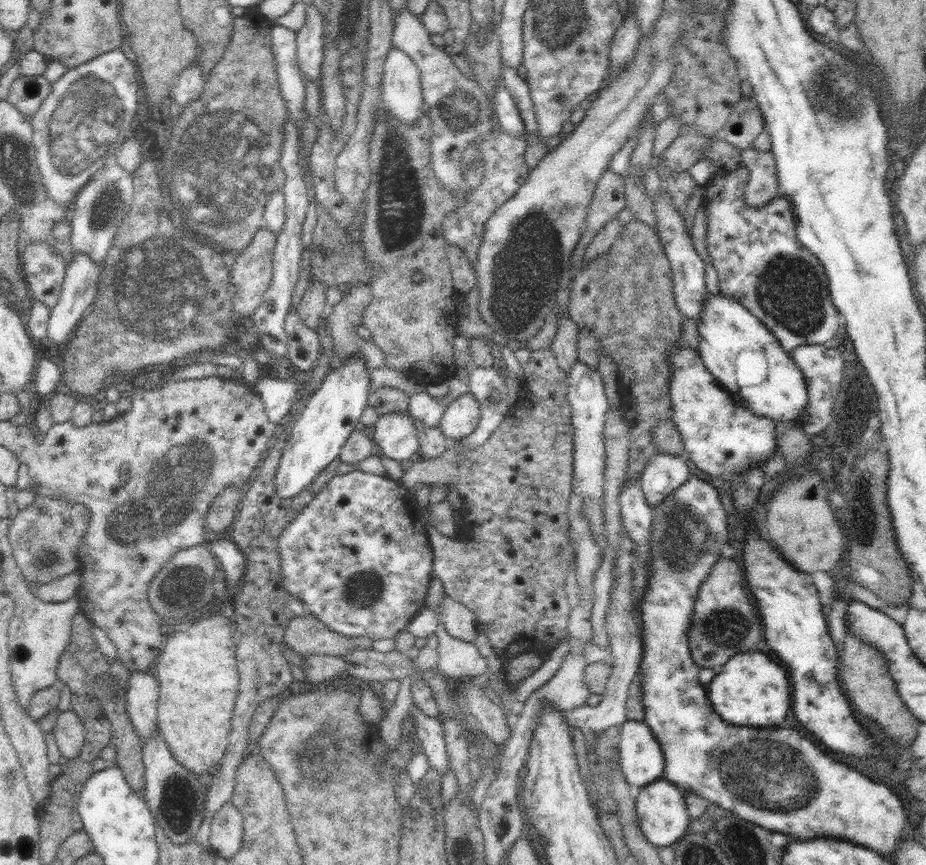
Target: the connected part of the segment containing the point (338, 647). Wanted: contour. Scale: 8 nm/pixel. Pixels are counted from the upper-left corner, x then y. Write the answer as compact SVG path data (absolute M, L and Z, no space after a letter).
M311 613L292 619L283 636L283 644L287 644L289 649L299 657L311 654L330 654L342 657L358 647L371 648L372 641L367 636L356 639L331 630Z

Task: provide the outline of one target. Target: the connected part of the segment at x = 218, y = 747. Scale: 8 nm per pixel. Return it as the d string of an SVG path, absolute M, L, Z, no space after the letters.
M218 615L199 620L196 624L178 626L166 635L164 648L153 666L159 682L157 700L157 725L172 757L182 767L196 775L208 774L211 767L218 766L226 754L230 718L234 710L234 700L238 692L238 663L236 658L237 643L229 618Z

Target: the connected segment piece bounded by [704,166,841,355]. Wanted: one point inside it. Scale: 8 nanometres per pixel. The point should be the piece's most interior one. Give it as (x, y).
(760, 262)

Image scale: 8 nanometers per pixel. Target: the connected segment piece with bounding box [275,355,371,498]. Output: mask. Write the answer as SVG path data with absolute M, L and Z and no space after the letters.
M362 355L351 356L343 362L342 366L330 368L324 380L315 388L315 391L308 398L308 403L304 410L302 410L300 418L296 420L295 426L291 428L291 433L282 448L283 453L275 476L275 493L278 496L282 498L294 498L310 486L322 470L341 456L342 447L346 439L360 425L360 415L369 404L371 393L369 374L370 369L366 367L364 357Z

